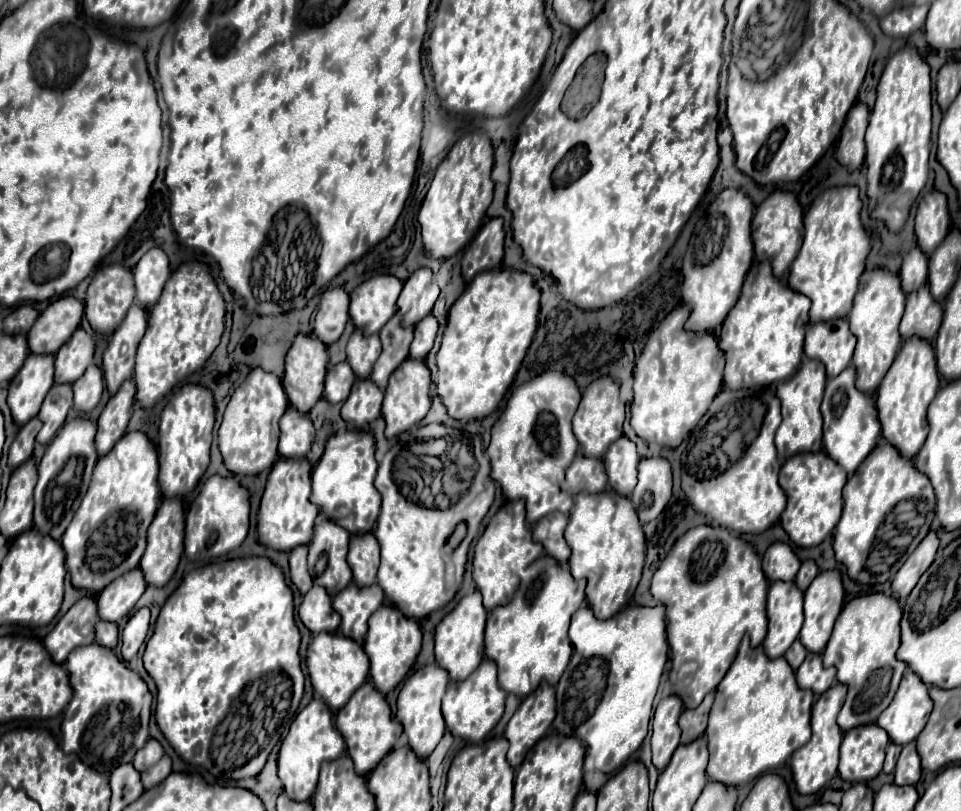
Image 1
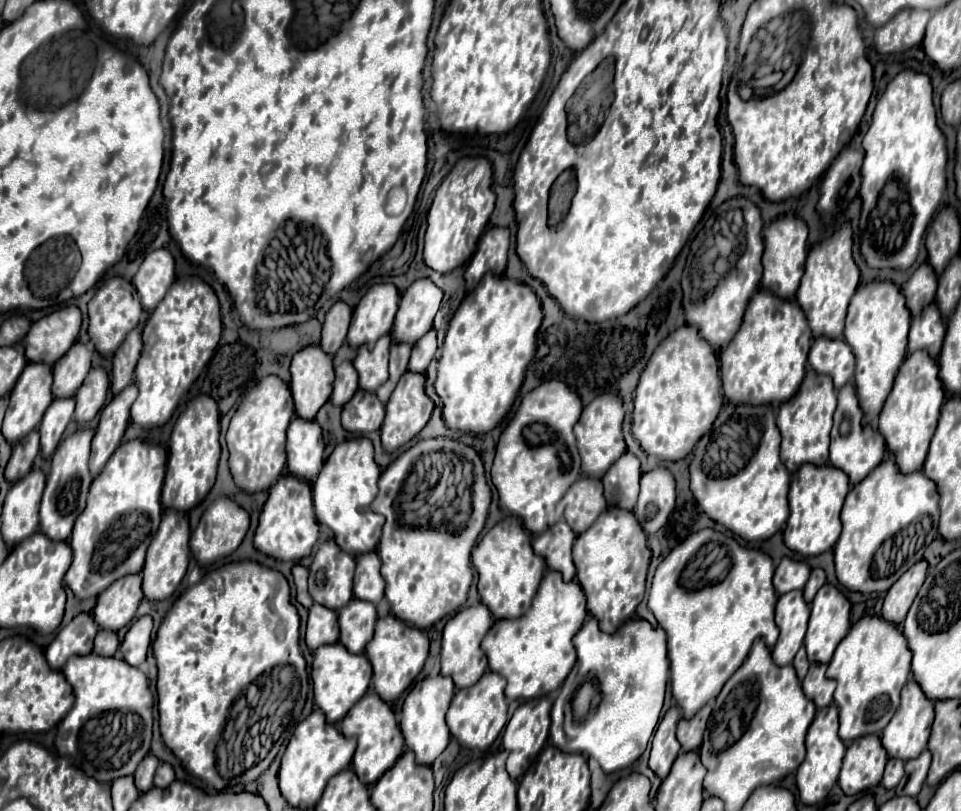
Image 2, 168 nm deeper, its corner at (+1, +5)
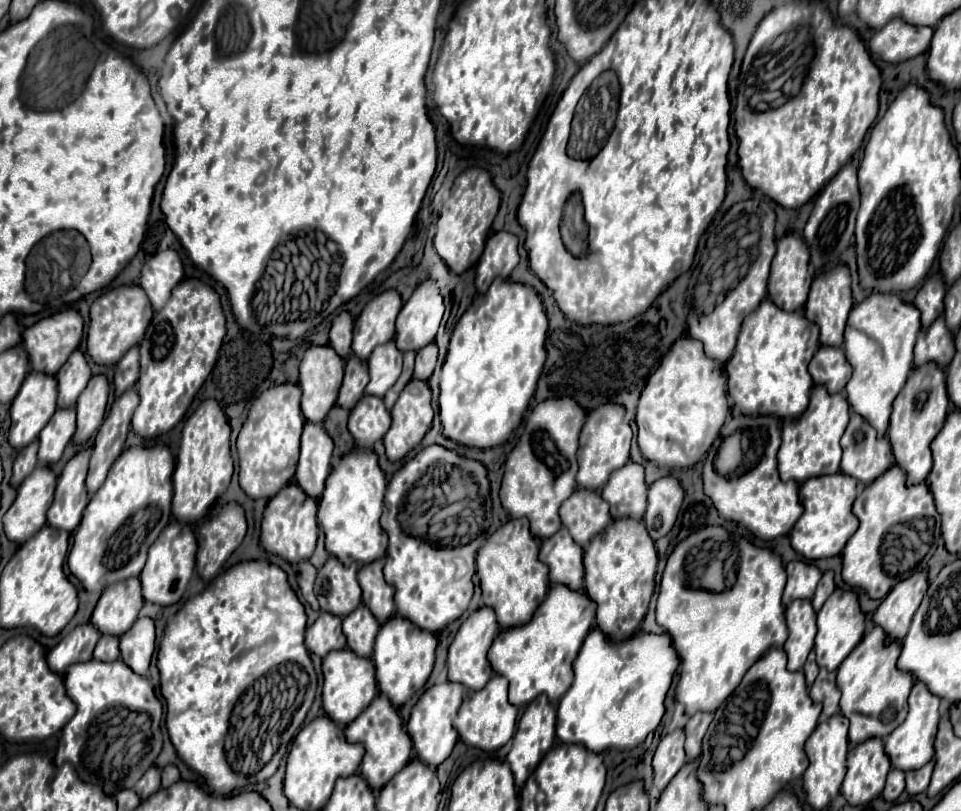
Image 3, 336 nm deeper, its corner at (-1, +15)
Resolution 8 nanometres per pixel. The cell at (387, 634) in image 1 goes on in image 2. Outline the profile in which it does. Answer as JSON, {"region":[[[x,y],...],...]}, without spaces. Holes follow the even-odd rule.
{"region":[[[386,615],[376,621],[376,633],[372,641],[366,645],[366,657],[372,665],[372,689],[384,699],[394,701],[398,699],[416,679],[416,675],[422,671],[424,661],[428,657],[428,637],[424,631],[418,631],[410,627],[408,623],[402,623],[396,615]]]}

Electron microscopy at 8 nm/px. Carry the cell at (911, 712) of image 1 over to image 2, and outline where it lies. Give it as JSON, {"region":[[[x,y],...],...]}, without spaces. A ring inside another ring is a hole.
{"region":[[[914,681],[906,683],[900,699],[902,703],[898,705],[898,711],[894,713],[894,719],[890,719],[890,723],[886,725],[886,731],[882,731],[882,745],[890,757],[908,761],[908,759],[918,757],[920,751],[926,749],[930,727],[934,721],[934,703],[926,699],[926,695],[922,695],[922,687],[918,687],[918,683]]]}

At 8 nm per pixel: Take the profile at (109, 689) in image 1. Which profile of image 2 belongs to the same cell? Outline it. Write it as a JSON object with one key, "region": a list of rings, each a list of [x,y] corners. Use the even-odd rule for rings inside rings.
{"region":[[[74,655],[62,669],[72,685],[76,701],[56,731],[56,749],[70,755],[74,765],[100,783],[110,783],[122,775],[134,775],[136,765],[150,751],[152,741],[152,693],[148,679],[138,667],[102,655]]]}

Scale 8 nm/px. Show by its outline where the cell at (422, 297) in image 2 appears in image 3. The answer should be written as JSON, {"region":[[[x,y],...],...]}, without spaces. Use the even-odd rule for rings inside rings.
{"region":[[[424,281],[422,285],[418,285],[418,289],[412,293],[412,297],[408,299],[408,303],[402,307],[398,321],[396,321],[396,345],[400,351],[414,351],[418,353],[420,349],[424,349],[424,345],[434,343],[434,337],[438,333],[440,321],[444,315],[444,301],[438,293],[438,287],[434,281]]]}

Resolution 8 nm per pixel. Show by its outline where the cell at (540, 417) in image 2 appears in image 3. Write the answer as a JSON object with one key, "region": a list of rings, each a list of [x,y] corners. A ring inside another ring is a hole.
{"region":[[[570,397],[546,399],[526,415],[518,445],[508,455],[506,473],[502,479],[500,499],[512,517],[526,517],[532,535],[538,539],[552,537],[562,527],[558,509],[576,489],[578,473],[578,435],[584,425],[584,411]]]}

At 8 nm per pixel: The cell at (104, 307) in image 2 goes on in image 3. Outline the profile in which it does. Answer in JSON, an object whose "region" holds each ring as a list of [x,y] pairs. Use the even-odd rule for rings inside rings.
{"region":[[[122,285],[100,295],[90,307],[88,353],[98,365],[116,365],[128,349],[136,347],[154,317],[148,295],[138,285]]]}

